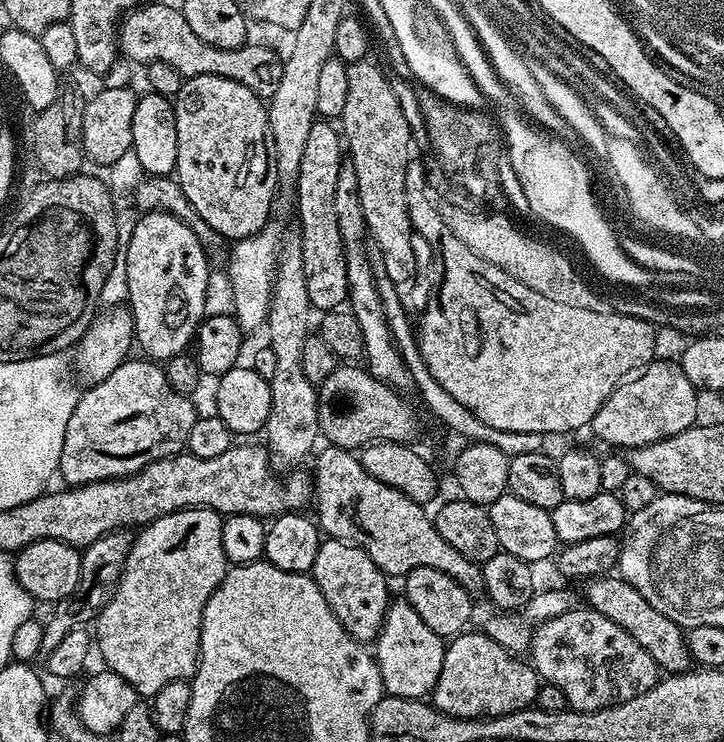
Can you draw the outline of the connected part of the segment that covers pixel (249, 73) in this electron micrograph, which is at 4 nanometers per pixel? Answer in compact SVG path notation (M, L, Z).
M144 2L139 8L132 9L118 25L118 48L141 66L170 62L170 66L174 66L184 78L217 76L230 78L230 82L242 82L246 90L254 90L254 94L265 102L272 99L274 90L278 90L278 82L282 82L284 62L281 53L247 42L241 48L219 48L210 42L202 42L202 38L190 30L183 11L168 4Z

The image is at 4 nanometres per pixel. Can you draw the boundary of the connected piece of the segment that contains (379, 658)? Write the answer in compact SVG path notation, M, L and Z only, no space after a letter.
M403 598L393 599L374 641L376 665L385 693L411 700L419 700L431 694L438 682L438 674L442 674L445 647L445 637L434 634L434 630L430 630L430 626L418 618L418 610L414 610L414 606L410 606Z

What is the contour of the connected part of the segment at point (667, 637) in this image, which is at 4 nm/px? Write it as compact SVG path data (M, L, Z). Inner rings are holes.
M609 574L587 581L586 588L588 588L587 607L610 618L610 622L618 622L618 626L622 626L622 630L632 635L634 642L638 642L638 646L642 646L642 650L646 650L654 658L657 667L663 673L679 675L681 672L689 671L692 659L683 629L672 619L654 610L654 606L646 602L646 598L634 586L621 579L619 575Z

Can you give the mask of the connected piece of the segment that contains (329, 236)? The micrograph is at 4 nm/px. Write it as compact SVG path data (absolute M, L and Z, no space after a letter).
M320 120L310 126L310 134L306 137L306 147L302 149L302 162L298 166L298 178L296 179L296 187L294 189L294 195L296 195L296 212L300 215L300 225L298 225L298 231L302 238L302 262L304 263L304 269L306 270L306 294L310 298L312 306L317 307L318 310L322 310L324 313L341 307L348 299L348 279L346 278L346 254L344 253L344 247L342 246L342 233L338 230L338 213L334 207L334 193L336 187L338 187L338 170L346 162L346 144L342 139L341 133L330 125L333 123Z

